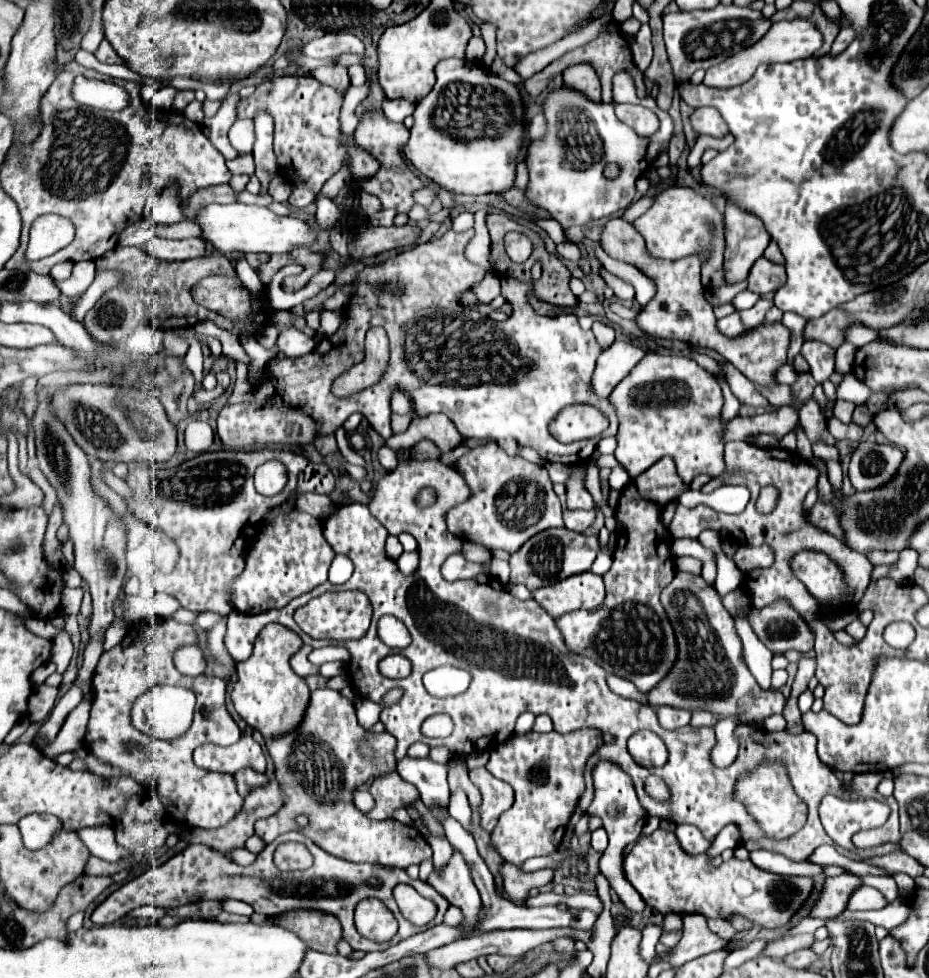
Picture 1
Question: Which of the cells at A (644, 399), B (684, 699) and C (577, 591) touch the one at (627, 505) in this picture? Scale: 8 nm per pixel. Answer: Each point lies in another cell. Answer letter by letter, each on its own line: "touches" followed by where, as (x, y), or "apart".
A: touches (675, 468)
B: touches (674, 633)
C: touches (587, 609)

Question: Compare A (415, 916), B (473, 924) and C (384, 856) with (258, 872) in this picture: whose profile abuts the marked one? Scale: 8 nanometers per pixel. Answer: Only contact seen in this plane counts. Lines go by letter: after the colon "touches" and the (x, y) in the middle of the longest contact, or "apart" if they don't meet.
A: touches (421, 895)
B: touches (438, 892)
C: touches (331, 853)

